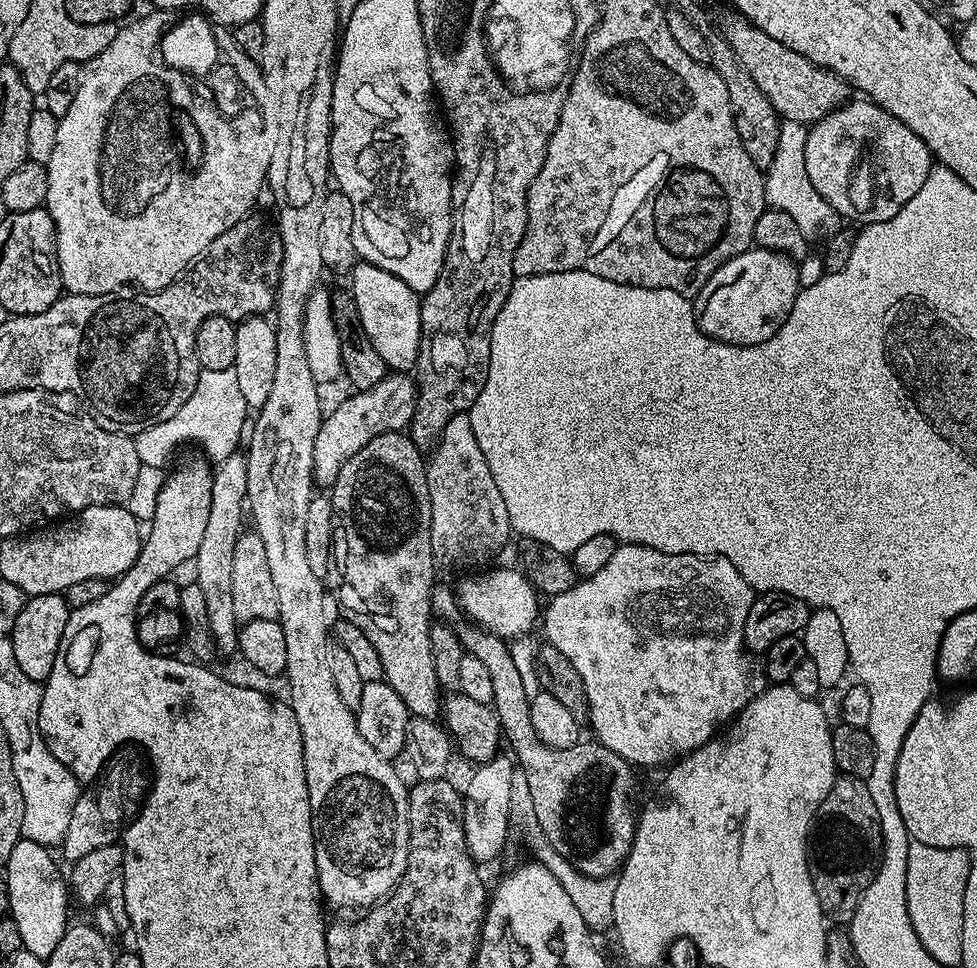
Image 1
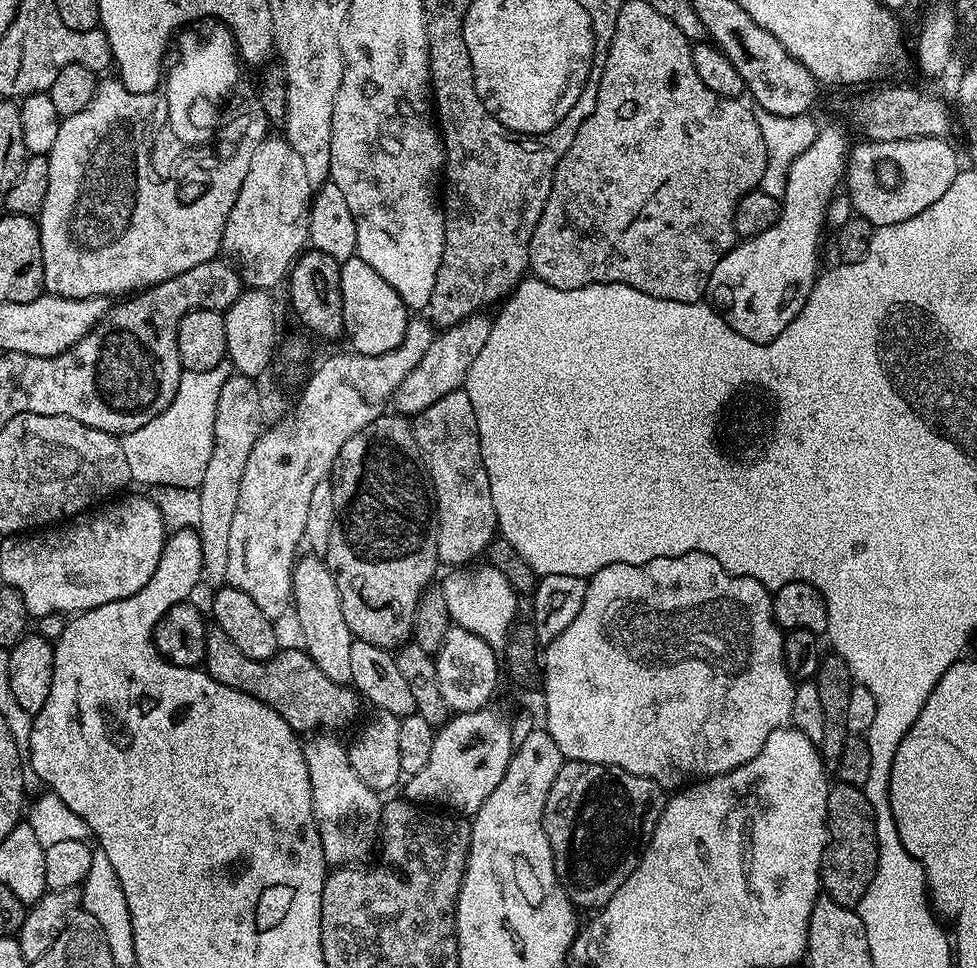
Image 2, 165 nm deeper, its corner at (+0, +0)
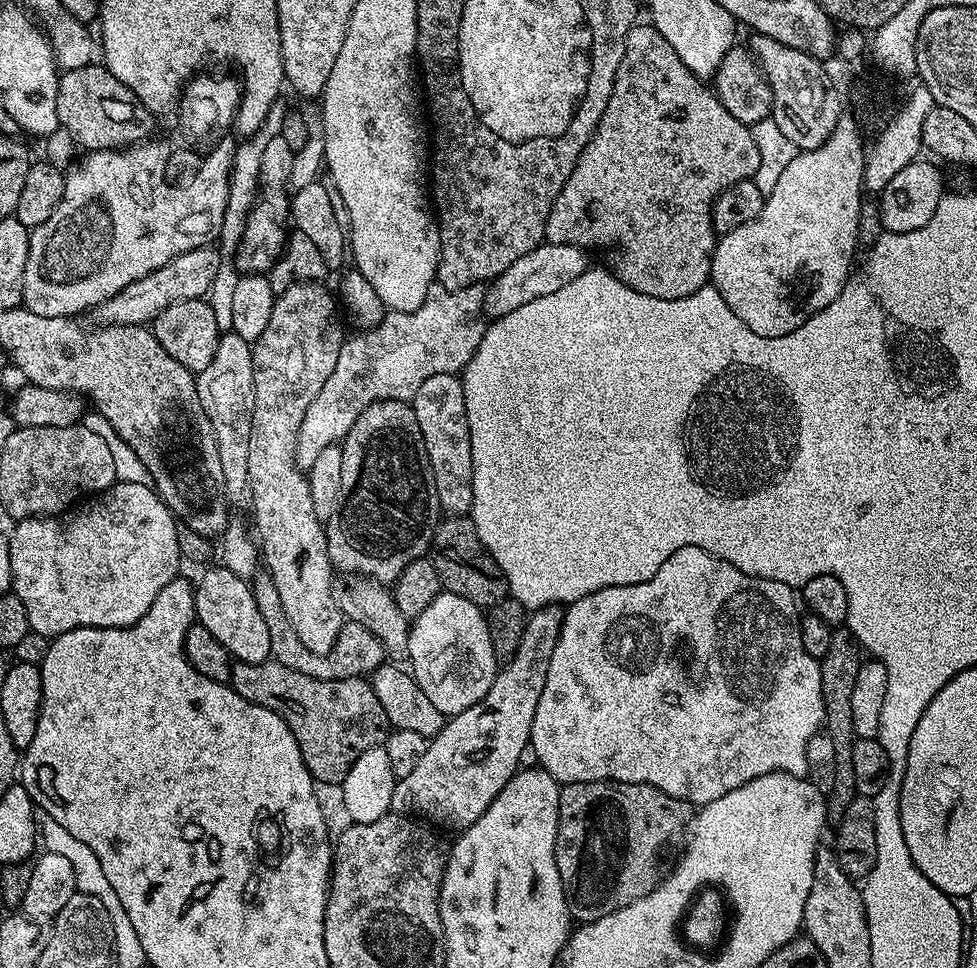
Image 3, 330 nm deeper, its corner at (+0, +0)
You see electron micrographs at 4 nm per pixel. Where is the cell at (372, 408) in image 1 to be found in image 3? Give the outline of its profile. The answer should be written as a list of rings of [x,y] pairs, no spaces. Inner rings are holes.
[[[539,244],[530,254],[522,254],[514,266],[506,269],[501,276],[491,281],[490,291],[484,297],[484,311],[489,317],[505,316],[518,306],[526,306],[526,302],[534,302],[534,298],[546,298],[546,294],[554,294],[554,290],[562,290],[566,282],[574,282],[590,267],[589,253],[578,246],[569,244]]]

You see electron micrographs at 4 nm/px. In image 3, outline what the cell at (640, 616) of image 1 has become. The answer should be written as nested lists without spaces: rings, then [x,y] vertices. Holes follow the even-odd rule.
[[[686,546],[682,550],[670,554],[670,558],[666,558],[666,562],[662,562],[662,566],[658,566],[658,574],[654,574],[654,578],[650,578],[646,582],[638,582],[630,586],[606,586],[602,590],[594,590],[594,594],[586,594],[581,600],[575,600],[573,604],[567,605],[558,644],[554,646],[554,654],[550,654],[550,670],[546,670],[546,686],[542,686],[542,698],[538,698],[538,710],[534,710],[530,752],[531,755],[536,755],[535,763],[539,767],[546,769],[562,786],[577,784],[578,782],[594,782],[595,780],[649,784],[674,798],[685,800],[687,804],[693,806],[703,806],[714,802],[714,798],[722,798],[722,794],[730,794],[730,790],[734,790],[762,774],[782,771],[789,772],[795,776],[804,776],[808,770],[810,738],[814,738],[814,734],[825,727],[825,720],[820,661],[810,658],[810,654],[806,654],[806,650],[802,647],[802,634],[800,633],[801,615],[797,593],[790,586],[786,586],[782,582],[770,582],[766,578],[758,578],[757,576],[746,574],[742,570],[735,568],[730,562],[726,562],[717,556],[711,556],[709,552],[702,550],[698,546]]]

